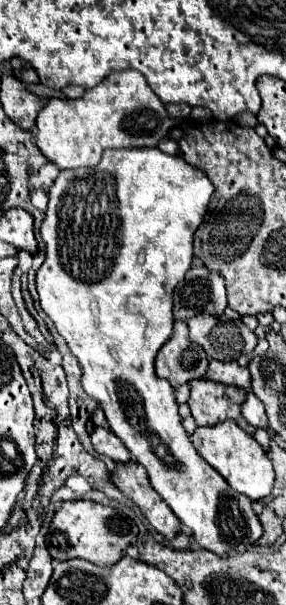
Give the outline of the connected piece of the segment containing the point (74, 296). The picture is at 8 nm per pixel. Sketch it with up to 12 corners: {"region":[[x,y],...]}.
{"region":[[159,148],[61,170],[43,312],[195,542],[263,528],[155,356],[215,186]]}

